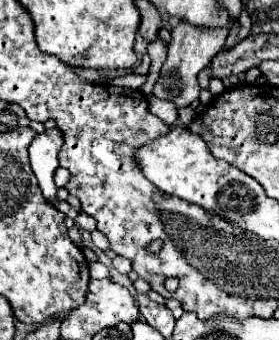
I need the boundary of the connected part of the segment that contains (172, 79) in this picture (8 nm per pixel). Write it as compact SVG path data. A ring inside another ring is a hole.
M180 21L174 29L172 29L172 39L168 43L168 59L160 69L160 77L154 83L152 95L156 95L158 99L168 99L174 101L176 107L186 107L190 105L194 99L198 99L200 95L200 87L196 81L196 75L210 65L212 57L218 55L224 49L224 39L230 31L228 27L216 27L216 29L204 29L204 27L194 27L188 21Z

